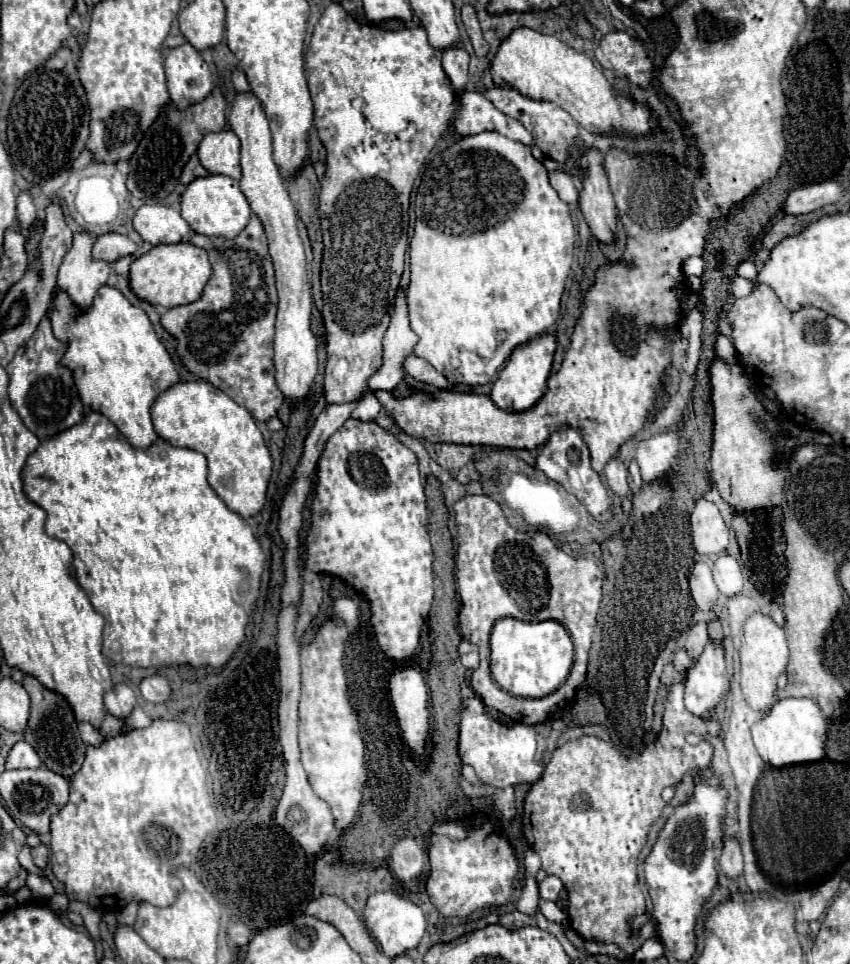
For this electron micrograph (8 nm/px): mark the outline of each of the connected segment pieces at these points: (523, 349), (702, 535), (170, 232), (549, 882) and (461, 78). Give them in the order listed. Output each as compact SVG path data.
M542 335L538 339L528 341L526 345L516 347L516 351L510 355L504 369L500 371L496 383L492 385L490 399L496 403L496 407L500 407L504 411L512 411L512 413L522 413L522 411L532 409L546 393L546 381L548 381L548 375L552 369L554 349L556 349L554 335Z
M698 499L694 511L690 515L692 523L692 539L698 553L716 555L726 551L728 545L728 529L722 521L722 515L716 503L708 499Z
M142 205L134 215L134 229L150 245L190 239L188 223L176 209L166 205Z
M548 875L546 879L542 879L538 883L538 893L540 893L540 899L546 899L546 901L556 901L558 895L562 891L562 881L558 877L552 877Z
M462 43L446 49L444 57L442 57L442 67L446 71L446 77L452 83L456 99L460 99L460 95L464 93L466 83L468 83L468 59L470 59L468 51L464 49Z

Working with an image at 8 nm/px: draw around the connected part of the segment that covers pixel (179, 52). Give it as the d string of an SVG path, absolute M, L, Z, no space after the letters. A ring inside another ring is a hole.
M190 43L174 47L172 53L168 53L164 67L170 99L180 111L184 111L188 105L200 103L216 85L210 65Z

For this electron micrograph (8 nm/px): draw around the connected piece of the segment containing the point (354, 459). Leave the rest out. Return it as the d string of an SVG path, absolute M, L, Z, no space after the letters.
M348 419L342 429L338 429L326 443L320 461L318 461L318 487L316 487L316 497L312 501L312 531L308 535L308 559L306 559L306 567L310 571L316 573L330 573L330 575L338 575L340 579L348 581L354 589L358 589L360 593L366 595L366 599L370 601L370 623L376 635L376 641L380 645L380 649L396 661L408 660L419 648L420 631L422 625L428 617L430 605L432 605L432 547L430 547L430 537L428 537L428 509L426 509L426 497L424 497L424 485L422 485L422 477L418 471L418 459L416 455L404 447L396 437L392 437L390 433L386 433L386 429L382 429L380 425L376 425L374 421L358 421L358 419Z

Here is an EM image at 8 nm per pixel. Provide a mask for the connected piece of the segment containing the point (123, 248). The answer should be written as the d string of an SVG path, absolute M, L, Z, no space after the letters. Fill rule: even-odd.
M106 233L106 235L96 237L94 247L92 247L92 259L114 263L120 257L134 255L134 251L136 251L136 243L130 241L128 237L118 235L118 233Z

